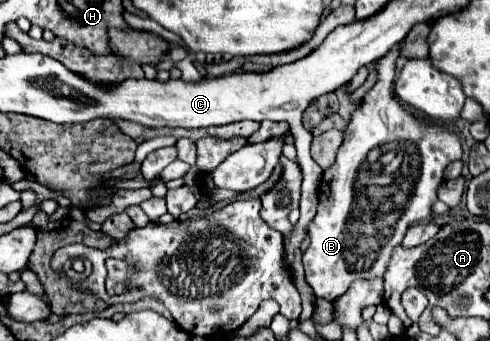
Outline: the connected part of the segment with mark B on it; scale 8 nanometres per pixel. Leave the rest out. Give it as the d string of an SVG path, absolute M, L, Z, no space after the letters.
M398 45L386 53L378 63L378 81L364 95L360 109L352 113L346 129L346 139L330 169L324 171L318 191L318 213L308 225L308 247L302 253L306 281L316 297L334 301L358 279L382 277L388 269L392 251L404 239L410 225L432 217L432 205L438 201L438 187L444 183L444 169L448 163L462 157L460 137L444 127L424 125L414 115L406 113L392 91L394 61L398 59Z

